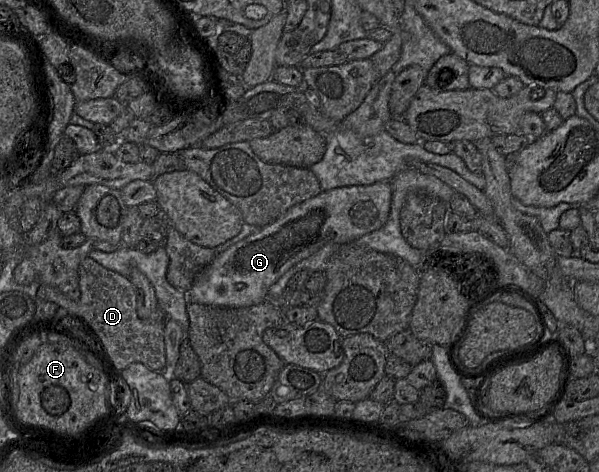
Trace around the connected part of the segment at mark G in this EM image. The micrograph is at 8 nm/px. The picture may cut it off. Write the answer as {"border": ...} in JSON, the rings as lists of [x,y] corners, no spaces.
{"border":[[[379,181],[372,185],[345,186],[322,191],[292,206],[272,223],[217,254],[213,261],[197,275],[187,292],[189,302],[225,307],[249,307],[262,303],[267,298],[269,288],[285,272],[315,254],[326,244],[350,243],[382,228],[389,217],[391,198],[390,181]]]}

